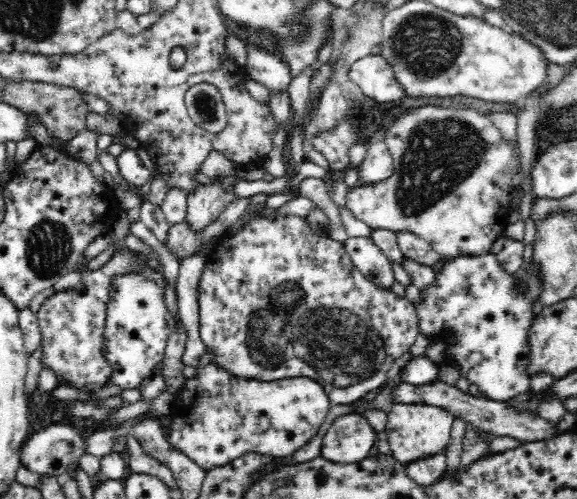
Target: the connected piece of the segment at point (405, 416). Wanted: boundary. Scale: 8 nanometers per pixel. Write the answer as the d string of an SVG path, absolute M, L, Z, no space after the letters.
M401 403L391 405L387 410L388 421L385 436L391 456L403 465L409 465L447 449L451 434L451 424L455 417L445 409L421 403Z

